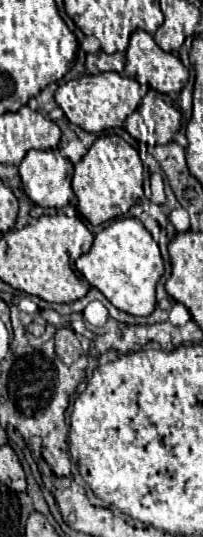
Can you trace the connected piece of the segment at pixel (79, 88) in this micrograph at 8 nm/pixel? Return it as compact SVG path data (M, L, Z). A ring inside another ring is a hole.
M100 72L96 76L86 74L74 80L68 80L66 84L58 86L56 90L56 102L64 110L66 118L80 126L86 132L100 134L110 128L118 128L124 124L124 120L138 110L143 95L141 85L134 78L126 78L118 72Z

